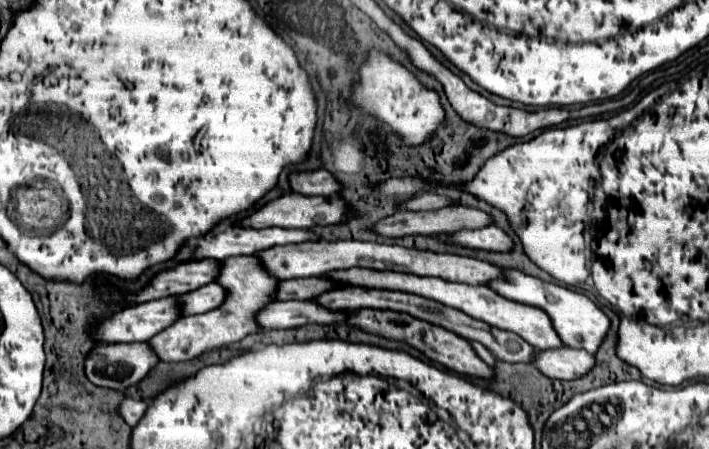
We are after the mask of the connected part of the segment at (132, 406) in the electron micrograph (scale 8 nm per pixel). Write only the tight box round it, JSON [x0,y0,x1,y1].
[118,398,146,426]

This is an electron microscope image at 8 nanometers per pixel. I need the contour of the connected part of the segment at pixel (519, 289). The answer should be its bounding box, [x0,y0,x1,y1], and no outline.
[488,268,610,354]

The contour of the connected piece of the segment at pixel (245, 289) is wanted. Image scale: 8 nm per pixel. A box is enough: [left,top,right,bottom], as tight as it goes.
[148,256,278,362]

